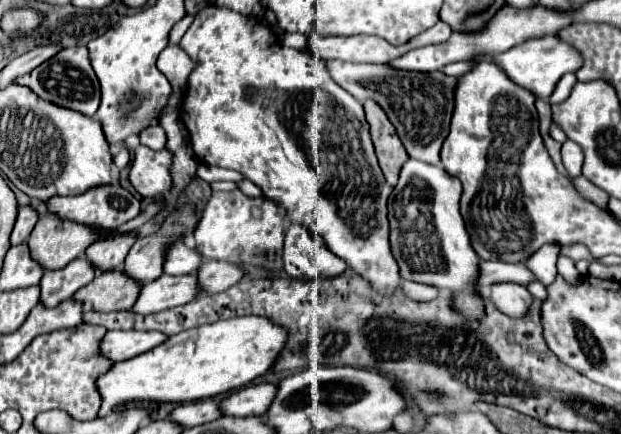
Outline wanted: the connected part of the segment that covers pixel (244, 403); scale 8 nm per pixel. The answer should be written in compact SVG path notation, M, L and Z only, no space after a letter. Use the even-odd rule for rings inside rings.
M271 383L243 387L219 403L221 415L227 415L227 417L259 417L265 413L269 401L273 401L273 391L277 391L277 387Z

